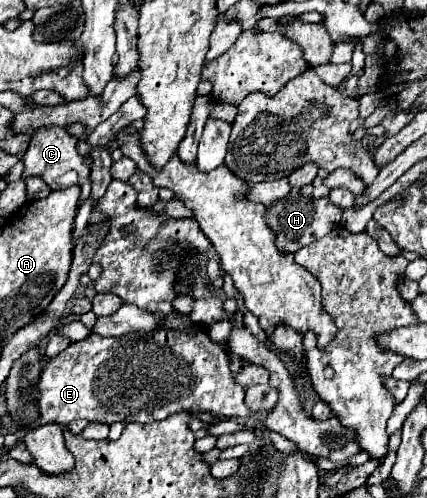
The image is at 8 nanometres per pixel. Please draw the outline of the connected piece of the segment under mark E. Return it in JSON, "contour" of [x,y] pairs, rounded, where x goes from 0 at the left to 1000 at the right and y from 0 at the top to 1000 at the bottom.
{"contour":[[[370,655],[351,667],[304,667],[295,675],[281,675],[281,679],[239,679],[239,675],[220,675],[211,671],[206,679],[197,683],[183,683],[183,687],[169,687],[145,711],[136,711],[126,723],[117,723],[98,751],[94,751],[94,803],[89,803],[89,819],[94,819],[94,839],[89,839],[89,851],[103,851],[103,847],[131,847],[141,855],[159,855],[169,843],[183,843],[183,839],[197,839],[206,847],[239,847],[239,851],[262,851],[262,847],[365,847],[365,843],[384,843],[412,827],[496,827],[496,831],[511,831],[511,835],[529,835],[529,839],[543,839],[543,835],[585,835],[590,827],[571,815],[571,783],[562,771],[548,767],[543,751],[539,751],[539,735],[534,735],[534,699],[529,691],[515,691],[515,687],[501,687],[487,667],[482,655],[464,655],[459,667],[440,671],[431,663],[407,663],[407,659],[384,659],[384,655]]]}

